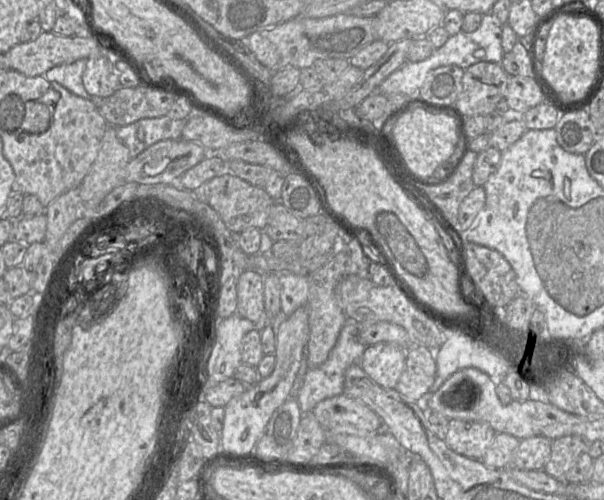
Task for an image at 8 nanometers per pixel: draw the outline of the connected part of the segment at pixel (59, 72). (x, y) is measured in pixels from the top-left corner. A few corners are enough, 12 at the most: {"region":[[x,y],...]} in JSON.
{"region":[[87,58],[62,64],[43,76],[99,109],[103,98],[90,95],[82,75]]}

